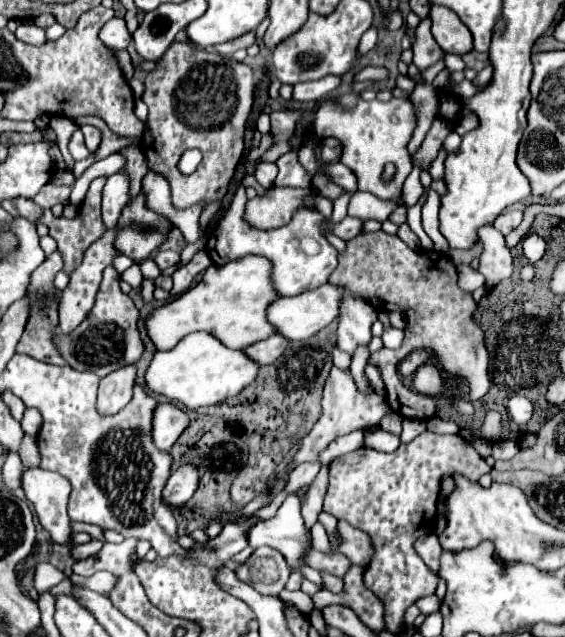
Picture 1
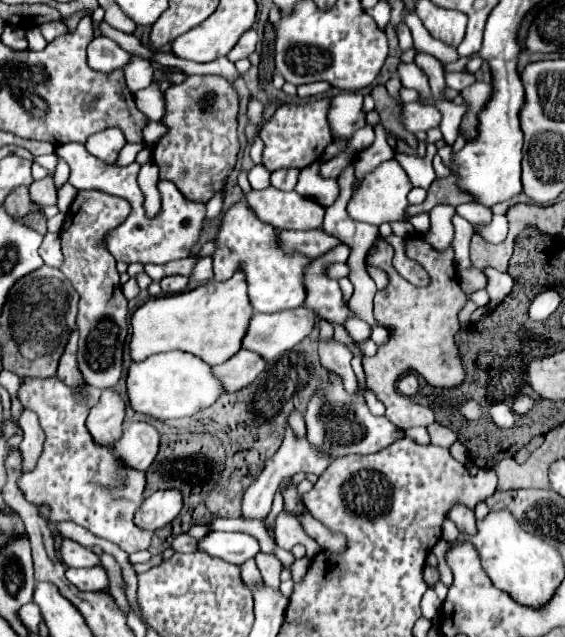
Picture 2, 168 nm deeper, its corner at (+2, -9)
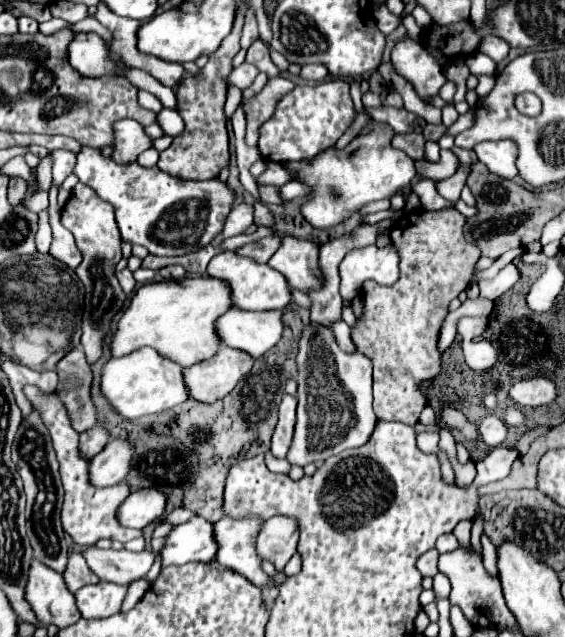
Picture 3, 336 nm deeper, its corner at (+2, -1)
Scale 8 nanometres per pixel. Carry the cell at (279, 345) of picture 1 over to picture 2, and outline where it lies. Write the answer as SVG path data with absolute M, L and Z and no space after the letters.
M240 350L224 364L214 366L212 374L220 380L224 392L238 392L254 382L254 378L264 370L264 364L266 362L258 354L250 350Z

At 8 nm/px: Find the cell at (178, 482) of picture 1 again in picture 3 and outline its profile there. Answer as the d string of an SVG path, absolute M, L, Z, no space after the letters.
M146 488L132 492L118 508L118 520L126 528L144 528L158 522L166 512L168 496L158 488Z

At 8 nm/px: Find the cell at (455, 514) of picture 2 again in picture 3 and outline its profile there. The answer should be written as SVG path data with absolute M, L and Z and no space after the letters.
M482 534L482 554L484 554L486 570L496 576L496 546L484 534Z

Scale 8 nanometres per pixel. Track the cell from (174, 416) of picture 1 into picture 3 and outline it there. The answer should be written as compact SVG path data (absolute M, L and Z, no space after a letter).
M112 438L104 450L90 460L90 482L94 486L112 486L126 480L134 460L134 442Z

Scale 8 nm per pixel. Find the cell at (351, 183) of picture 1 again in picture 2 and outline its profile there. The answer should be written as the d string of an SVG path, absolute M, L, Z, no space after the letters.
M314 162L306 168L302 168L298 184L296 184L294 190L300 196L312 198L314 202L320 202L324 208L328 208L338 198L338 182L332 180L332 178L324 180L318 174L318 166L320 166L320 162Z

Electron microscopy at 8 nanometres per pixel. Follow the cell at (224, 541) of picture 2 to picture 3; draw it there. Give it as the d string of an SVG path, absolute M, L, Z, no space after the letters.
M194 516L186 524L174 526L160 554L162 566L170 566L194 560L208 562L214 560L214 552L218 552L218 542L214 540L214 524Z

